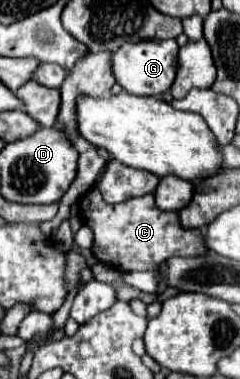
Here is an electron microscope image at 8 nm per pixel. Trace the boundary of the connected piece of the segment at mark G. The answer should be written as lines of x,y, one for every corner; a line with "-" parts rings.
142,40
136,44
124,44
116,52
112,52
110,64
116,82
126,92
136,96
160,96
174,82
176,56
178,56
176,40

